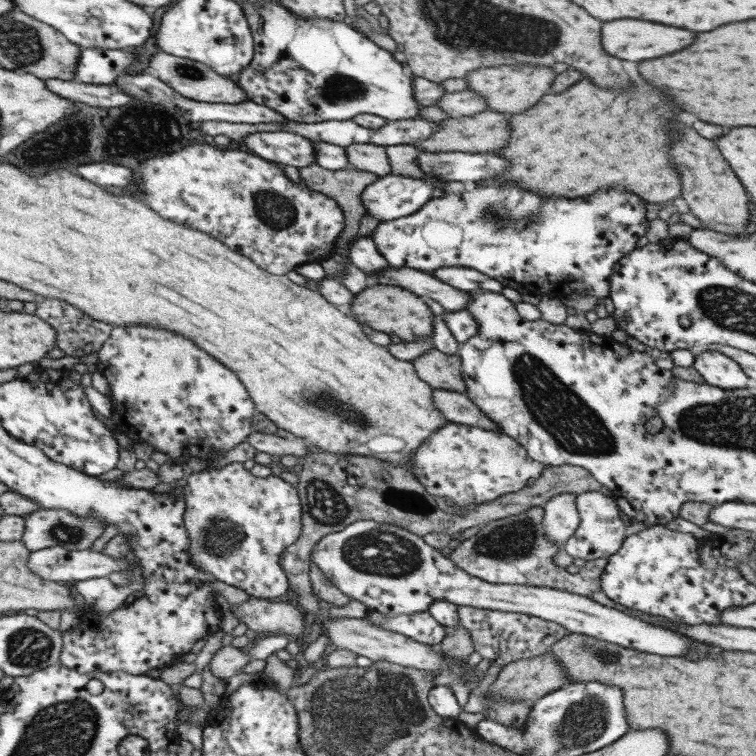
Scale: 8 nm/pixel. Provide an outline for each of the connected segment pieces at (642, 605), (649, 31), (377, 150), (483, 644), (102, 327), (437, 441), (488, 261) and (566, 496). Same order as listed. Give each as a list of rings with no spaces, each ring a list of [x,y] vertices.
[[[649,525],[643,531],[635,532],[629,534],[622,543],[620,550],[615,552],[610,558],[607,560],[605,569],[601,574],[601,590],[610,598],[610,600],[614,600],[616,604],[622,604],[622,606],[626,606],[626,608],[632,608],[634,610],[640,610],[640,612],[647,613],[649,615],[662,615],[666,617],[668,620],[685,622],[686,624],[716,624],[721,622],[721,612],[725,611],[730,607],[737,607],[752,604],[752,584],[742,575],[740,574],[740,570],[736,570],[734,568],[711,568],[708,570],[701,565],[699,561],[699,548],[700,541],[696,539],[690,533],[681,533],[680,531],[670,530],[665,525]]]
[[[614,20],[614,22],[604,22],[602,24],[602,46],[606,48],[608,54],[620,58],[620,60],[650,60],[658,58],[664,54],[678,52],[694,42],[694,32],[684,30],[684,28],[674,28],[674,26],[664,26],[664,24],[652,24],[646,20]]]
[[[351,144],[345,148],[348,162],[354,169],[373,172],[378,177],[391,174],[391,166],[384,146],[377,144]]]
[[[458,606],[459,620],[471,636],[473,648],[482,659],[488,659],[498,666],[536,656],[548,654],[551,646],[560,640],[569,631],[560,624],[556,624],[537,616],[514,612],[502,612],[498,610],[488,610],[472,608],[470,606]]]
[[[57,298],[38,301],[35,315],[49,322],[57,331],[57,346],[66,355],[80,358],[99,351],[114,328],[80,312]]]
[[[448,421],[444,427],[437,428],[437,431],[418,448],[418,452],[414,452],[407,469],[422,483],[428,494],[440,496],[454,506],[470,508],[526,487],[527,482],[537,479],[545,467],[542,463],[532,460],[526,450],[516,440],[503,434],[501,429],[486,430]]]
[[[486,183],[474,188],[474,190],[464,191],[461,194],[454,194],[448,192],[448,195],[436,199],[430,199],[418,212],[413,215],[403,216],[401,219],[389,220],[388,222],[381,222],[371,234],[378,252],[389,262],[390,265],[396,268],[408,267],[416,270],[430,273],[436,272],[437,268],[447,267],[468,267],[474,270],[479,270],[496,280],[499,280],[502,286],[506,288],[514,288],[520,294],[538,294],[548,295],[555,299],[561,299],[573,294],[592,295],[601,298],[601,302],[609,296],[609,282],[610,276],[613,275],[614,265],[622,258],[636,248],[638,238],[646,234],[647,221],[646,218],[646,202],[640,200],[638,196],[624,192],[622,188],[614,188],[608,192],[596,192],[594,196],[588,198],[542,198],[534,192],[524,192],[518,186],[492,186],[493,183]]]
[[[562,492],[545,502],[543,529],[546,538],[564,545],[574,534],[580,523],[576,497],[572,492]]]

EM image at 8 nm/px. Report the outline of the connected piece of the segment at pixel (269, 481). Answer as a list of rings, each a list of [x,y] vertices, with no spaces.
[[[234,462],[220,469],[204,469],[203,471],[192,473],[192,475],[189,475],[186,479],[187,484],[182,489],[182,497],[186,502],[184,525],[189,536],[189,547],[187,551],[190,556],[193,556],[193,564],[197,564],[201,570],[209,572],[216,580],[221,580],[223,583],[246,591],[250,597],[269,601],[284,599],[290,589],[290,583],[284,569],[280,566],[279,560],[281,559],[281,554],[284,552],[284,549],[298,540],[303,529],[302,504],[297,488],[273,474],[265,478],[256,477],[252,475],[249,470],[244,468],[243,463],[241,462]]]

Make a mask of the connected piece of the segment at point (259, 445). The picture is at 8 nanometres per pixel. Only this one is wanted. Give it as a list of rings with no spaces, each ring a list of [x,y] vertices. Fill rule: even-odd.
[[[253,432],[248,436],[246,442],[258,452],[267,453],[269,455],[292,455],[302,458],[309,454],[306,440],[298,439],[293,436],[280,438],[280,436],[275,435],[274,432]]]

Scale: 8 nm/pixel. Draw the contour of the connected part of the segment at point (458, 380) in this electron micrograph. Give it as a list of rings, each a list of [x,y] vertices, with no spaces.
[[[435,348],[417,359],[411,360],[416,375],[434,389],[466,394],[466,382],[462,379],[461,358],[458,353],[446,354]]]

